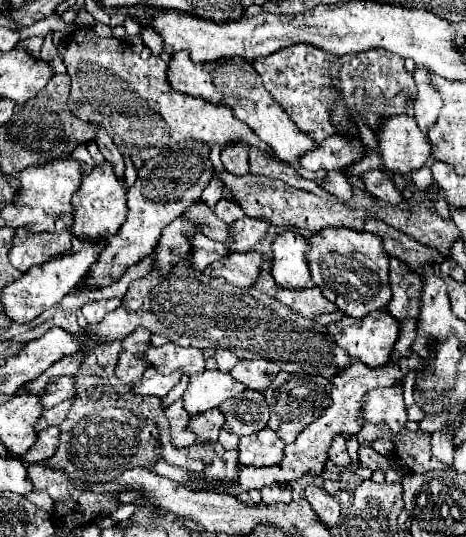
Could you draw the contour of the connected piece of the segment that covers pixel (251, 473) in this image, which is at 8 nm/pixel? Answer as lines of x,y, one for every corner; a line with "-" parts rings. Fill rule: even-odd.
413,354
409,358
401,358
401,362
397,362
397,366
381,366
381,368
371,368
365,366
363,362
353,362
353,366
345,368
343,372
339,372
333,378
333,388
331,388
331,406
315,420
311,422
293,444
285,446
285,456
281,460
281,464
277,466
269,466
269,468
245,468
239,466
237,472
237,482
233,482
233,486
217,486
217,482
209,482
207,478
191,472
189,474
189,482
197,488
197,490
221,490
225,494
233,494
239,496
241,492
249,492
249,490
263,490
265,486
277,484
277,482
291,482
297,480
305,474
323,474
325,472
325,464
327,464
327,452
331,448
331,442
335,436
351,436
361,432
363,422
361,422
361,398
379,386
391,386
393,382
401,380
407,372
417,370
417,366
421,366
421,358
417,358
417,354

